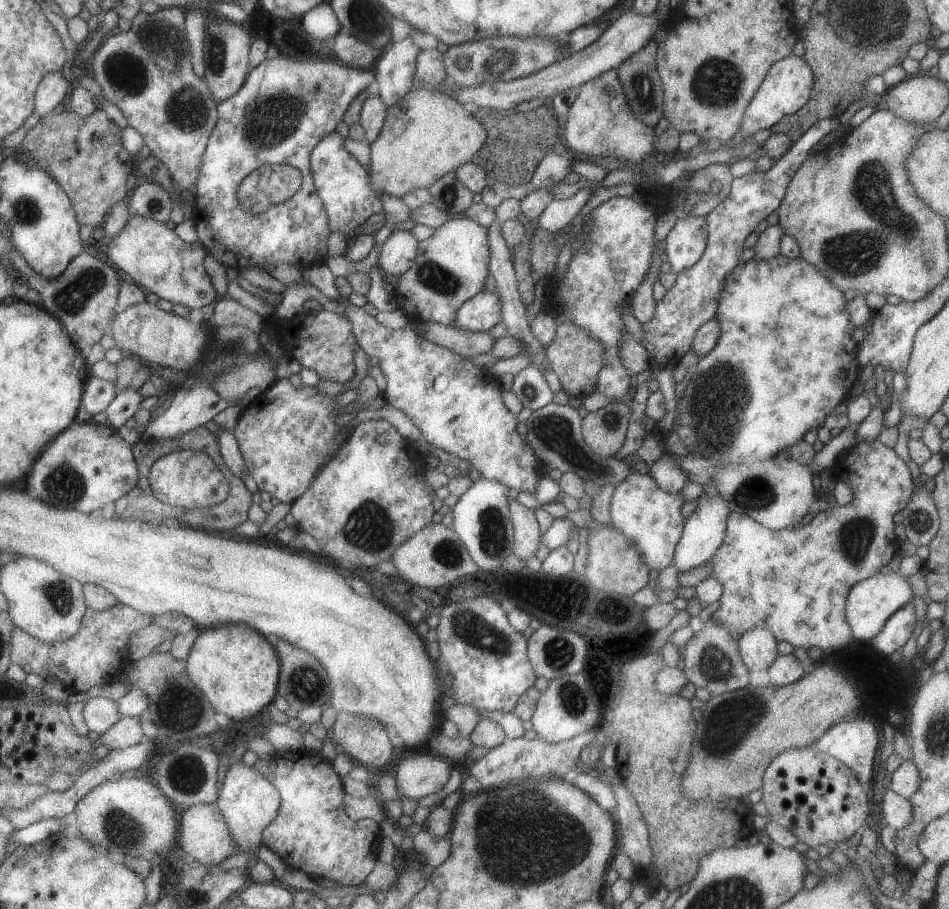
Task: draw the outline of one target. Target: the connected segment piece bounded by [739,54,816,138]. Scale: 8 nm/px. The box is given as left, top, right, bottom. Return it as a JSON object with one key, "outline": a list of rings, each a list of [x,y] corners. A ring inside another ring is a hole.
{"outline":[[[792,54],[775,62],[744,113],[739,138],[746,138],[758,131],[770,129],[786,115],[798,112],[811,99],[815,85],[815,72],[803,56]]]}

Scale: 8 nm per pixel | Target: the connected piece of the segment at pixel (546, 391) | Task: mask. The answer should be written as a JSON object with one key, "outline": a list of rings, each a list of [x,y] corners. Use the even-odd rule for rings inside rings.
{"outline":[[[528,365],[515,374],[511,390],[524,407],[535,411],[552,403],[554,398],[555,393],[546,379],[547,377],[536,365]]]}

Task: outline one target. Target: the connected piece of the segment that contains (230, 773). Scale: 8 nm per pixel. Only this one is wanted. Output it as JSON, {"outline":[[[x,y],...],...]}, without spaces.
{"outline":[[[241,759],[229,766],[216,803],[239,846],[239,852],[257,852],[263,842],[262,831],[276,818],[281,798],[278,789],[254,765],[248,766]]]}

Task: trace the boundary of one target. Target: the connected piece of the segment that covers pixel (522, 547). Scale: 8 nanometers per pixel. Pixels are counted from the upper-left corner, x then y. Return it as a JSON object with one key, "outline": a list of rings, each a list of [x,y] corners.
{"outline":[[[516,499],[509,502],[511,521],[515,526],[515,555],[525,564],[540,548],[541,535],[535,510],[522,505]]]}

